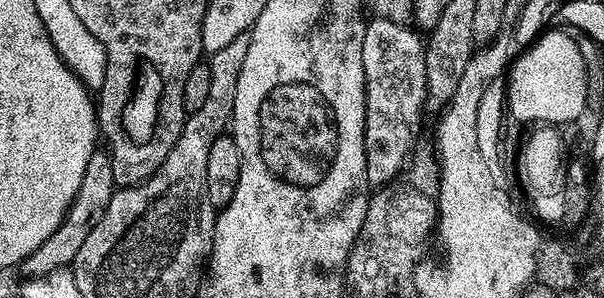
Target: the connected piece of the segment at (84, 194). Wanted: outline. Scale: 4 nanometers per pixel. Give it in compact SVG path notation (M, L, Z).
M95 151L92 159L88 159L88 167L84 167L84 179L80 179L80 191L76 193L72 207L66 212L66 217L60 223L60 227L56 227L56 231L48 235L48 239L44 239L44 243L40 243L40 247L36 247L36 251L32 251L32 255L28 255L22 261L21 276L26 279L44 276L57 269L73 266L76 251L80 251L84 239L88 239L92 227L96 227L96 223L104 219L104 211L108 211L108 203L112 199L115 188L109 152Z

